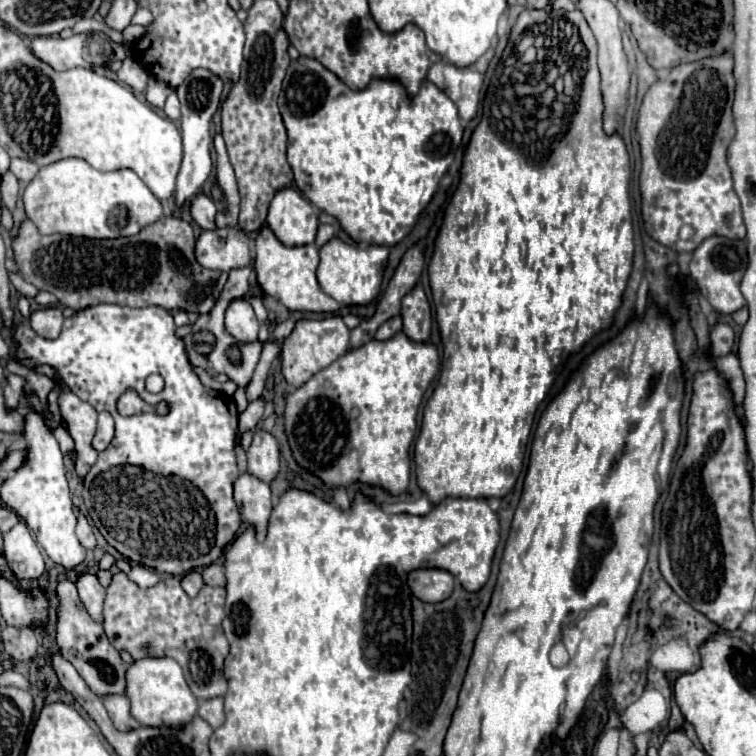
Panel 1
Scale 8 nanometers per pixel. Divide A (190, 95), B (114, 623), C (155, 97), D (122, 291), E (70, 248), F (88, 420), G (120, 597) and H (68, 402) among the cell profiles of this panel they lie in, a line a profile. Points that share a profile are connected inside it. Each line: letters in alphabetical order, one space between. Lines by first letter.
A
B G
C
D E
F H

